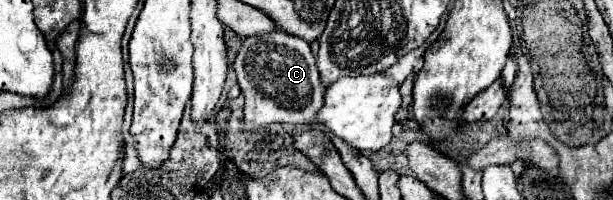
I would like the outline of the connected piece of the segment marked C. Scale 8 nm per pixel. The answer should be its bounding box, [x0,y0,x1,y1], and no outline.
[233,30,329,134]

